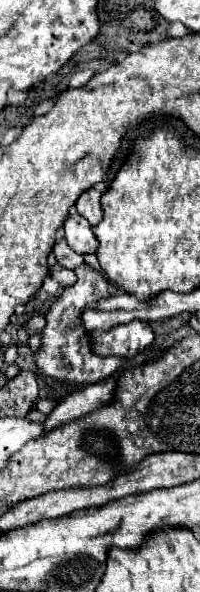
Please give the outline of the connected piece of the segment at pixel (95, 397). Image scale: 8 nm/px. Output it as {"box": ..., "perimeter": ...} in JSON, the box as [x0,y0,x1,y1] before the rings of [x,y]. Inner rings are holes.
{"box":[44,379,116,433],"perimeter":[[[106,379],[96,385],[86,385],[84,389],[66,395],[46,417],[44,433],[56,427],[62,427],[62,423],[80,419],[86,413],[92,413],[94,409],[100,409],[102,405],[106,405],[106,401],[110,401],[110,397],[114,395],[114,385],[116,385],[116,379]]]}

